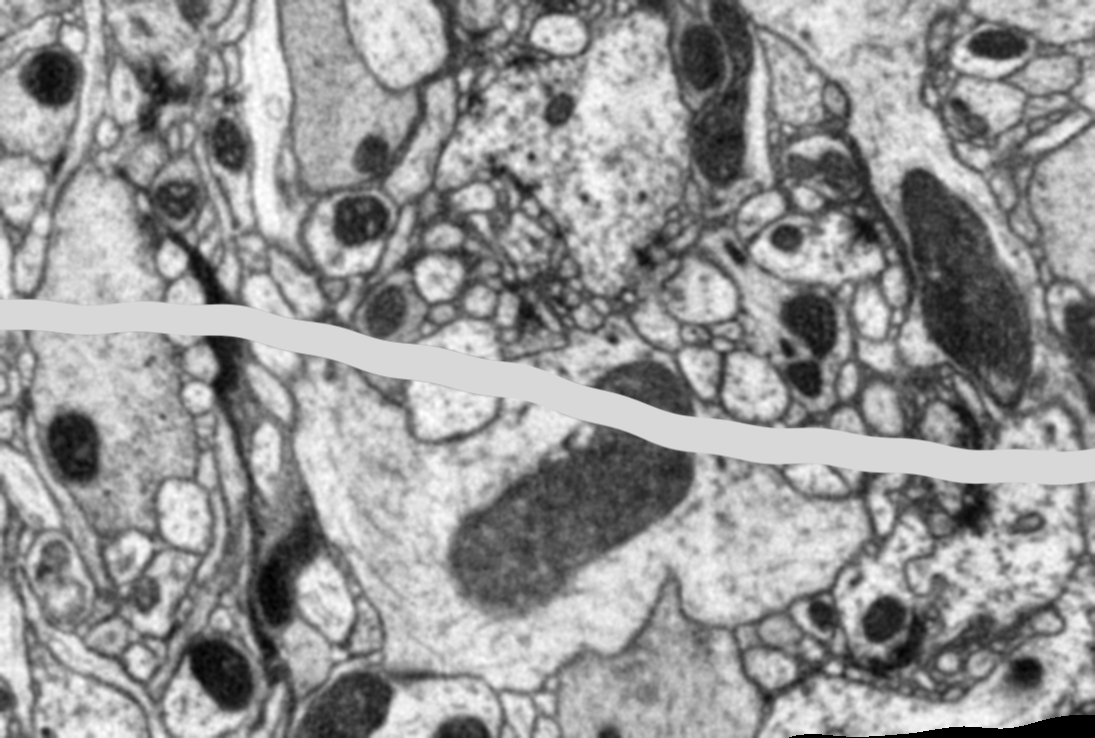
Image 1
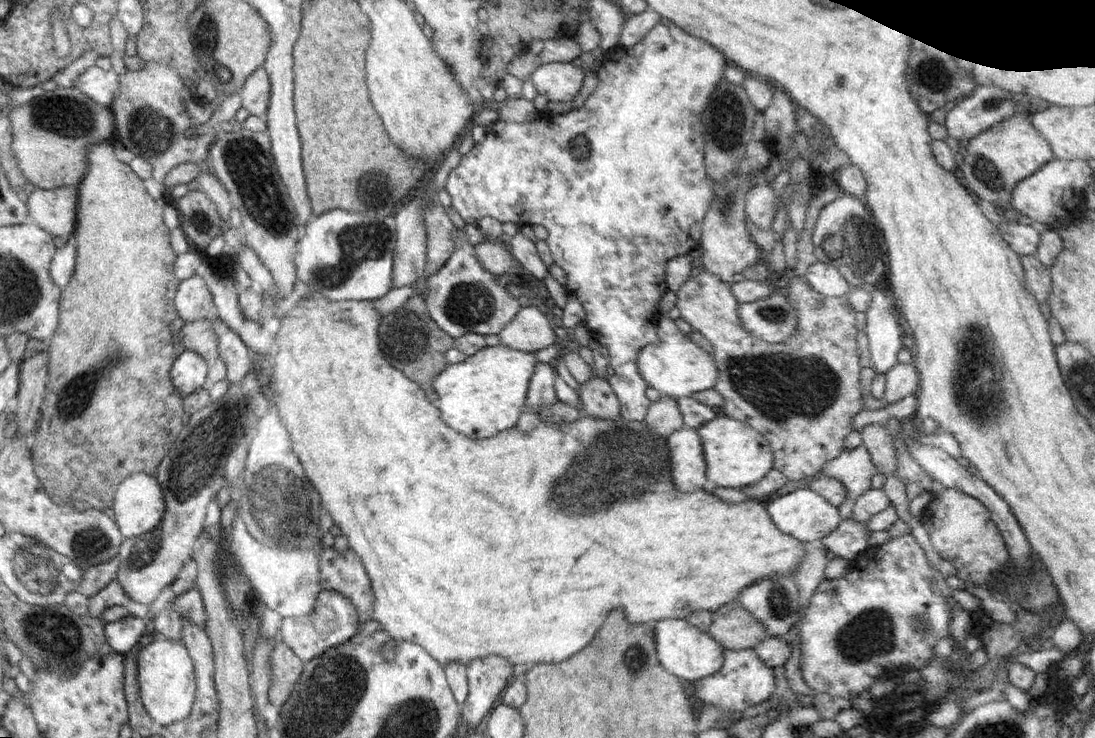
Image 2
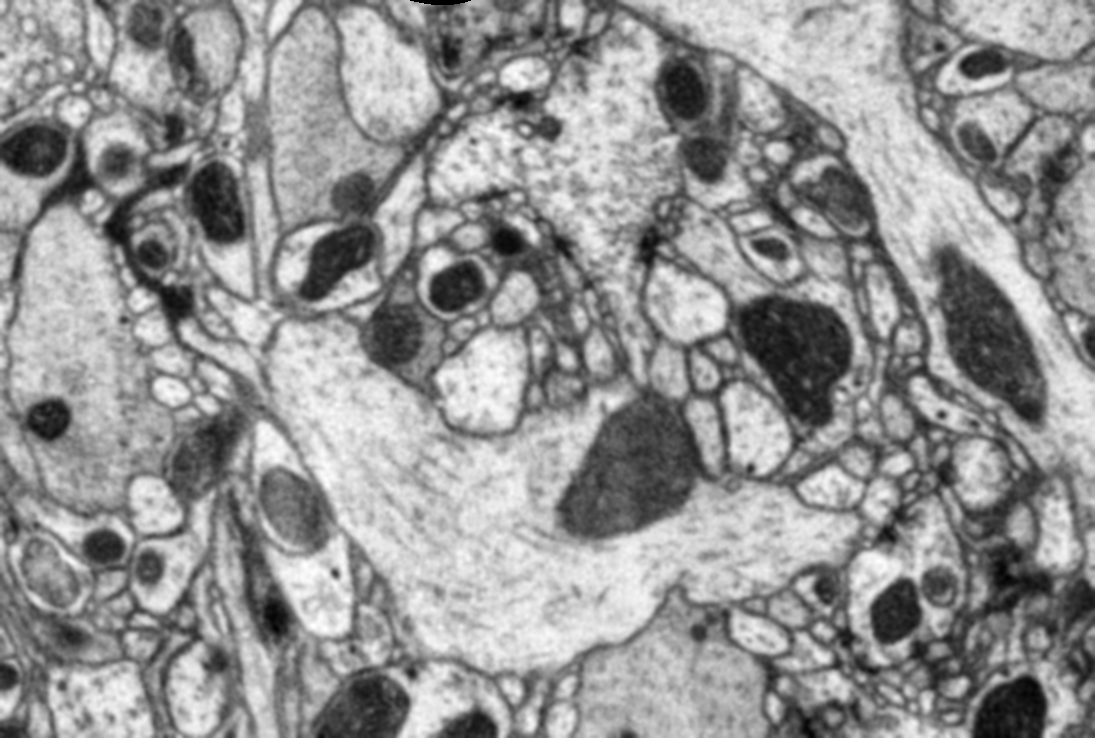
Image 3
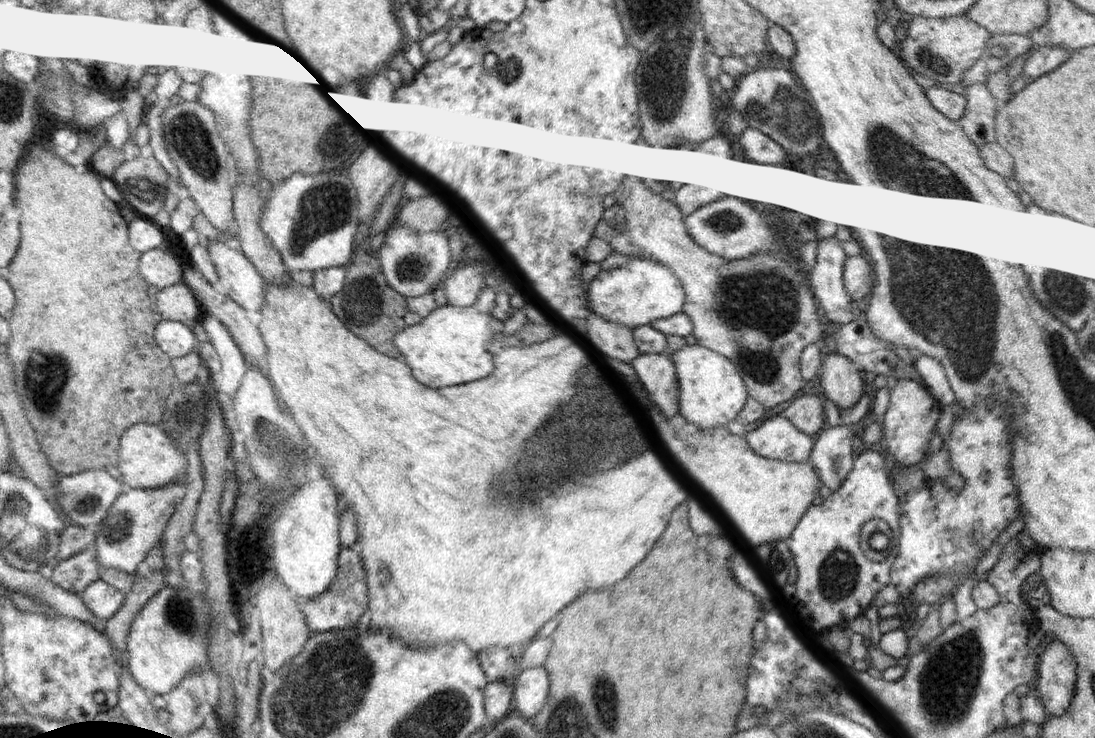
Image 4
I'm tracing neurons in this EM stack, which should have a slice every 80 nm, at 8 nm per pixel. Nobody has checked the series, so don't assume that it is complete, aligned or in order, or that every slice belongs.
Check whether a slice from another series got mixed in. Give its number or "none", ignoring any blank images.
none

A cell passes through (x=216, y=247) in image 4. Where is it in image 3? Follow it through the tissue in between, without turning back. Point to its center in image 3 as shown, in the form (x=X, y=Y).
(x=243, y=316)

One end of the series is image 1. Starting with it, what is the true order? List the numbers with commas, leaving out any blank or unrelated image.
1, 4, 3, 2

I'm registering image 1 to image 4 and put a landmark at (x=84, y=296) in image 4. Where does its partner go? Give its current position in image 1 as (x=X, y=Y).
(x=105, y=359)

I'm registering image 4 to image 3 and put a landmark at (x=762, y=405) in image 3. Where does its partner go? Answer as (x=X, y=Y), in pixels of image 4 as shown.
(x=712, y=364)

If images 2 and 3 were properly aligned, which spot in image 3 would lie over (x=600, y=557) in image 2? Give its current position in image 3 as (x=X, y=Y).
(x=644, y=556)

